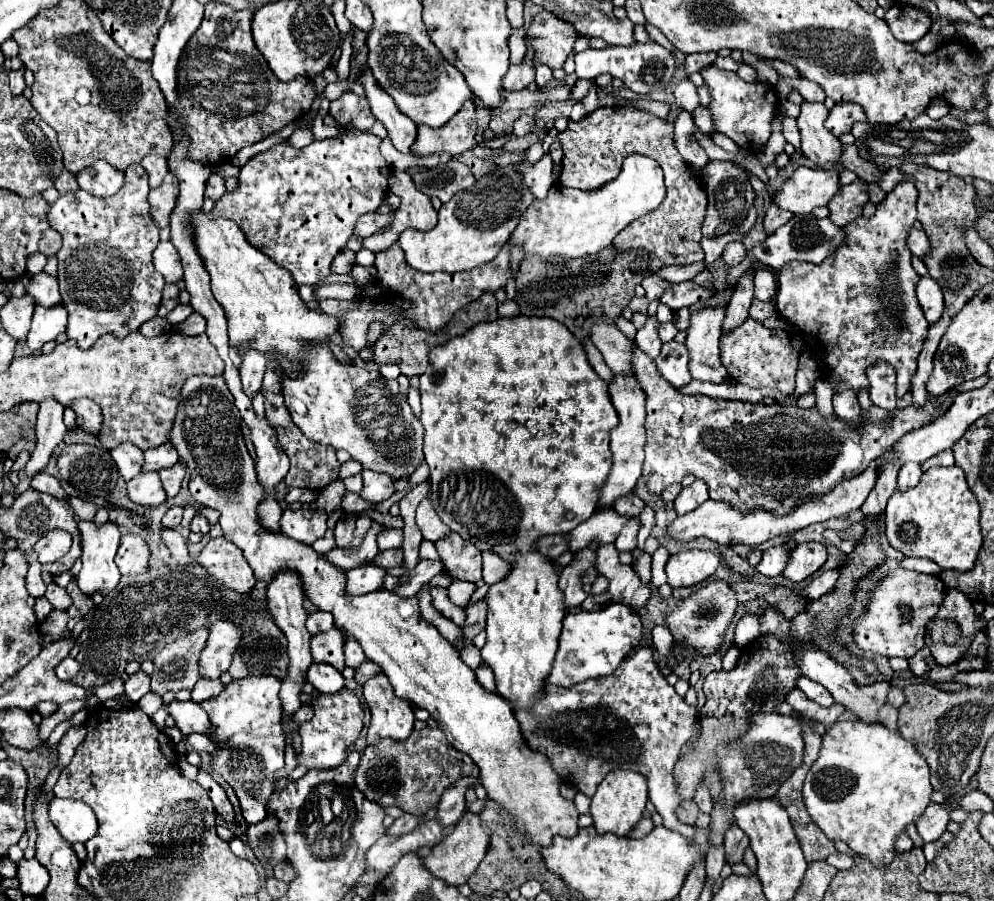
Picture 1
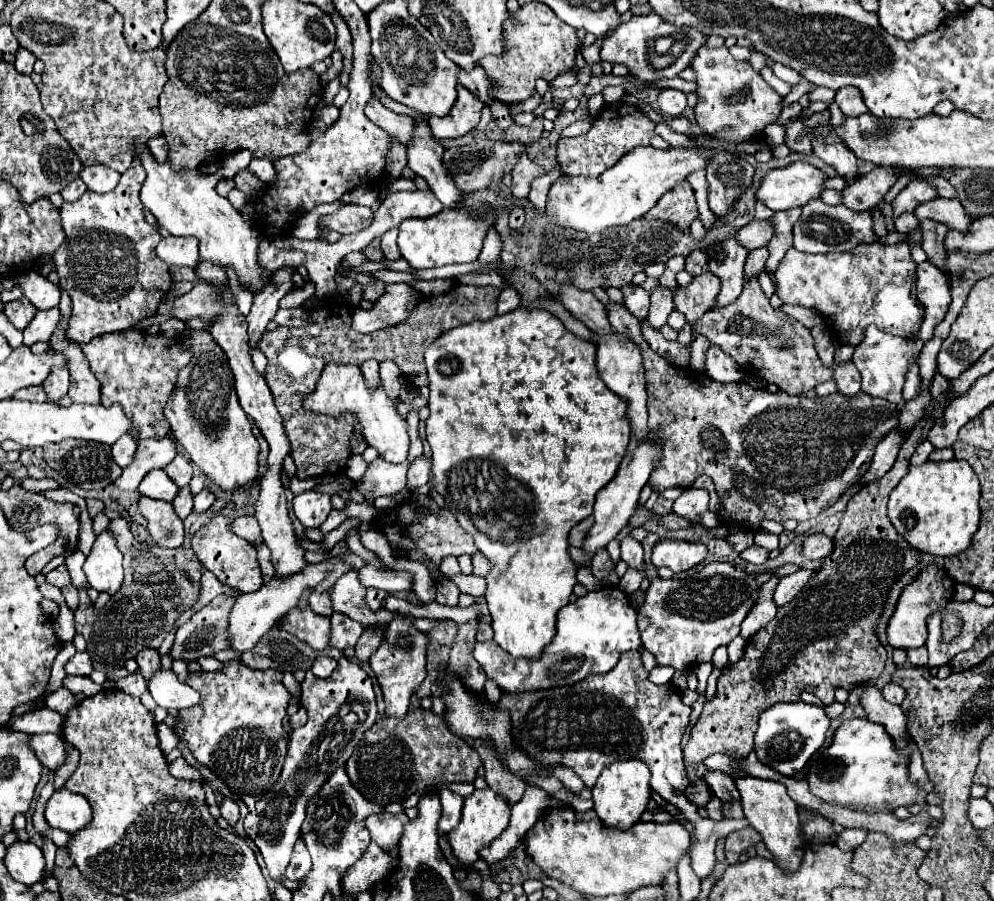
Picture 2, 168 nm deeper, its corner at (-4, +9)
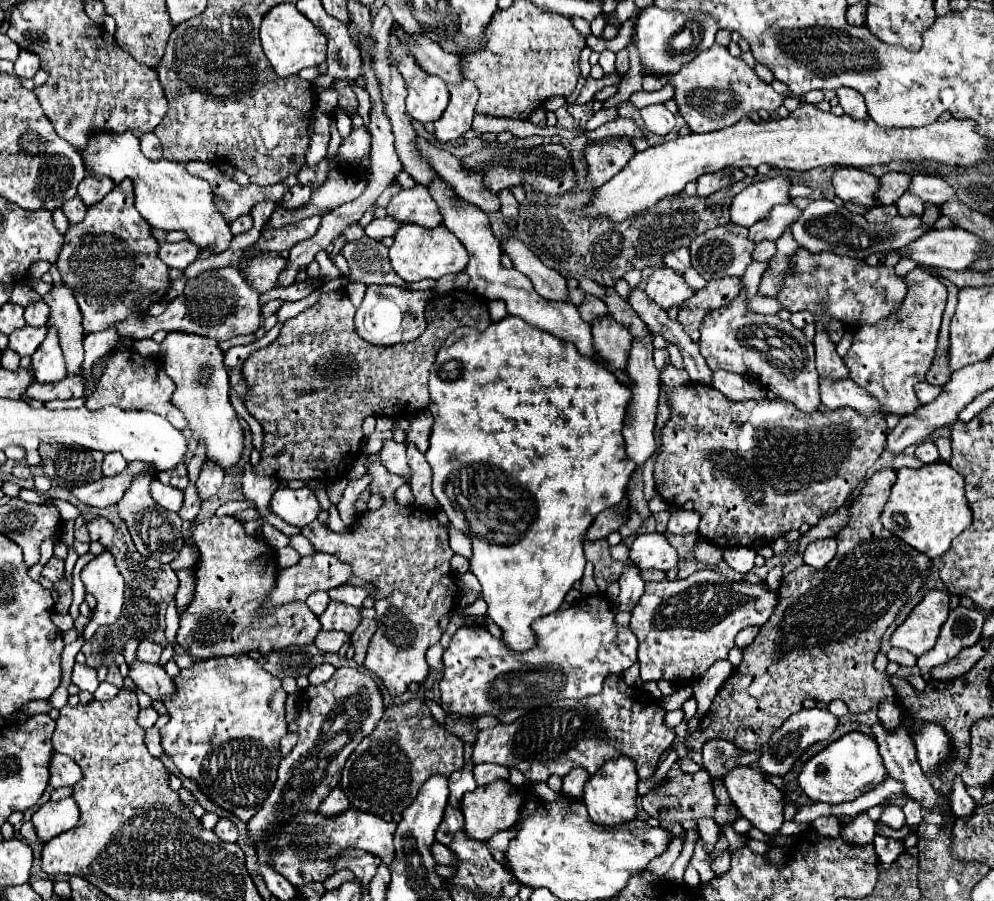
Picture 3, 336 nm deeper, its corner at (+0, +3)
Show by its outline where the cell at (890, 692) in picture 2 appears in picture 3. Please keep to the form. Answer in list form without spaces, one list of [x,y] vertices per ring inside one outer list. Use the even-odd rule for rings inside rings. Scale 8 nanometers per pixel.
[[[880,703],[878,707],[878,721],[886,731],[896,731],[902,721],[902,713],[896,703]]]

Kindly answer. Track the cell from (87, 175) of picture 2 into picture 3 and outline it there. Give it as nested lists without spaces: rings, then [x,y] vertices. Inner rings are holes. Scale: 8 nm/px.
[[[86,175],[78,185],[78,197],[84,201],[86,207],[90,207],[94,203],[100,203],[112,191],[112,187],[114,183],[108,177]]]

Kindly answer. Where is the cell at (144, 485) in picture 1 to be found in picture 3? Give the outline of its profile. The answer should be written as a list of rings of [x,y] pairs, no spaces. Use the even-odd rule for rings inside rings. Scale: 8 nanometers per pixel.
[[[154,479],[154,483],[150,485],[150,491],[152,491],[152,497],[156,499],[156,503],[162,505],[164,509],[174,511],[174,513],[178,513],[178,511],[182,509],[182,499],[184,499],[184,495],[182,495],[180,489],[174,489],[174,487],[164,485],[164,483],[160,483],[158,479]]]

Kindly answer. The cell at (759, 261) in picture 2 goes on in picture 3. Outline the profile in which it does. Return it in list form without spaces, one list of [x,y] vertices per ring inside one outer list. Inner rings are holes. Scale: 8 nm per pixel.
[[[762,241],[756,245],[752,257],[754,257],[754,261],[770,261],[774,257],[774,253],[776,253],[776,243],[774,241]]]

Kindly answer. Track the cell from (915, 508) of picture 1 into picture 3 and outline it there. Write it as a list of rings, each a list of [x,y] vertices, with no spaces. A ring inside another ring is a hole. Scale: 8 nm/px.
[[[944,461],[924,465],[920,469],[898,469],[880,521],[890,533],[906,541],[916,551],[928,555],[930,559],[942,557],[952,539],[972,525],[972,511],[964,495],[964,477]]]

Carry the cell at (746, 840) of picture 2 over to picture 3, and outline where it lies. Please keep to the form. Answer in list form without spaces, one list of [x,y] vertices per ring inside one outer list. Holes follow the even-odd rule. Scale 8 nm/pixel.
[[[722,851],[712,863],[710,863],[710,869],[714,871],[714,875],[722,875],[724,871],[730,869],[730,853],[728,851]]]

